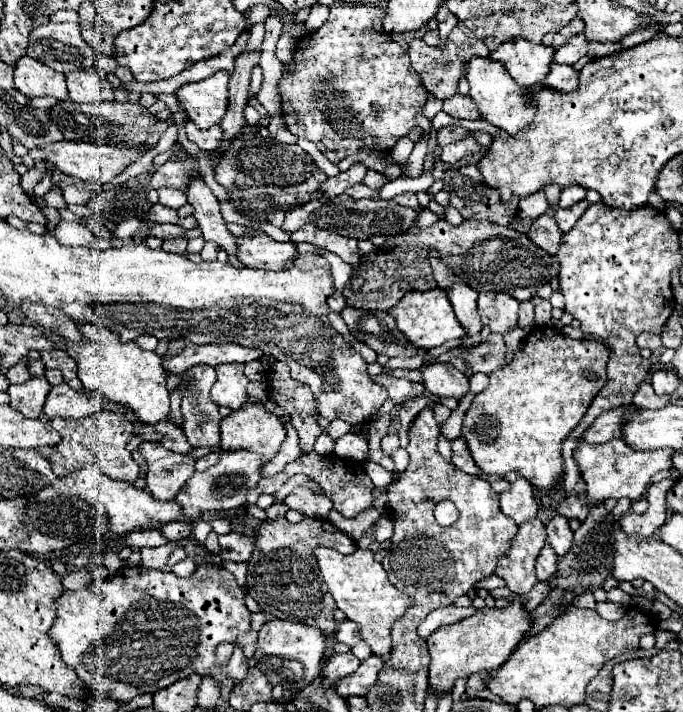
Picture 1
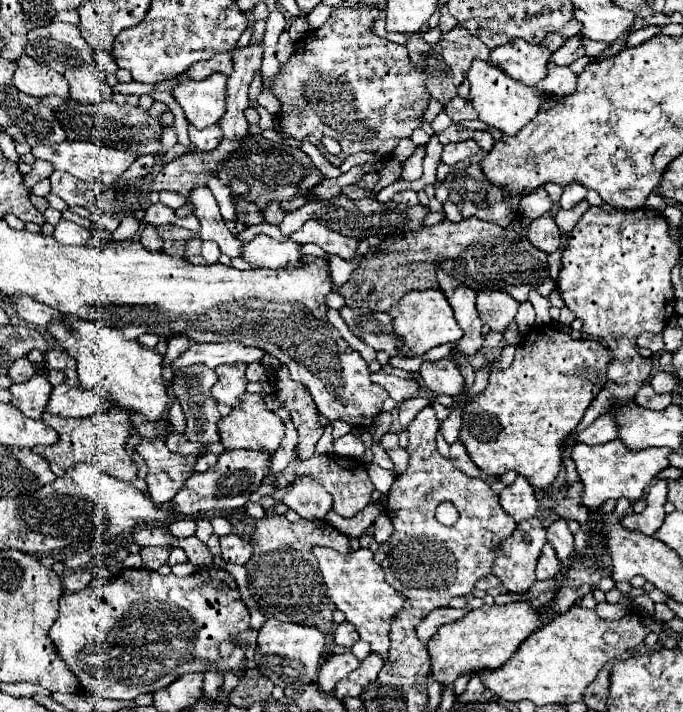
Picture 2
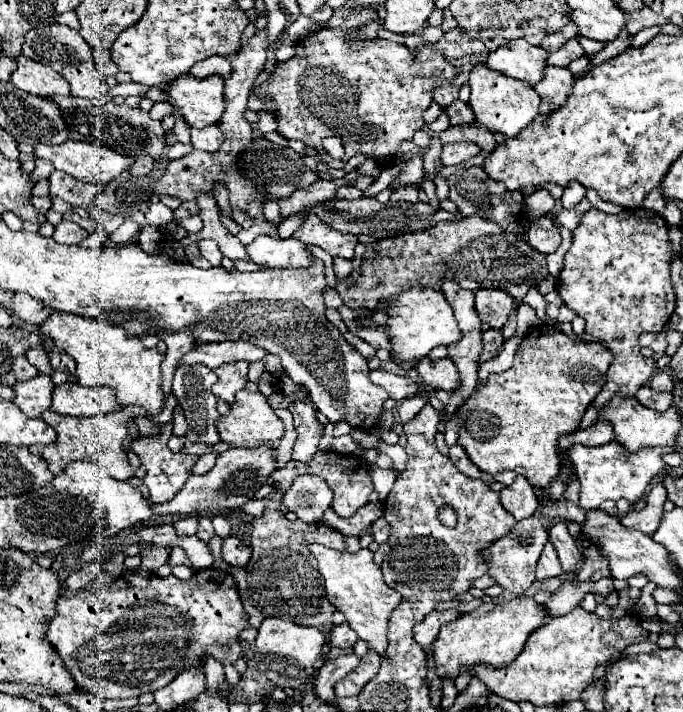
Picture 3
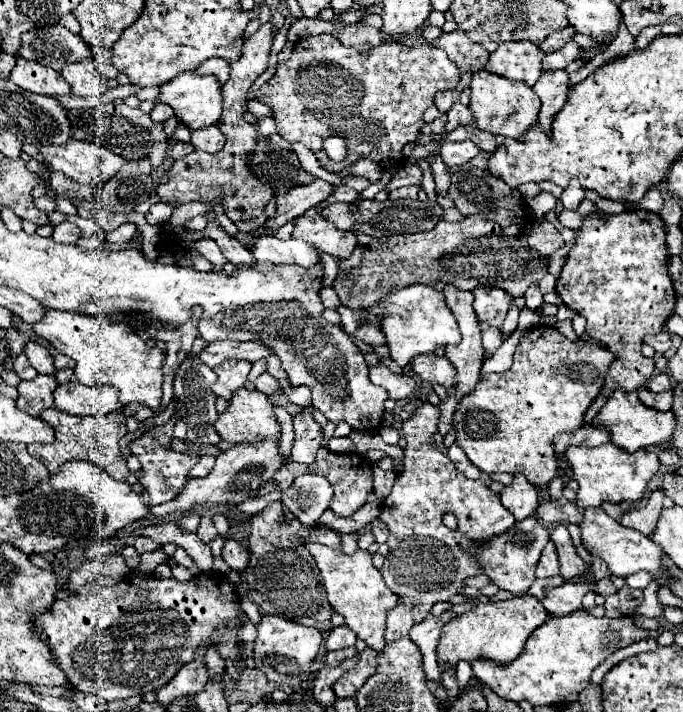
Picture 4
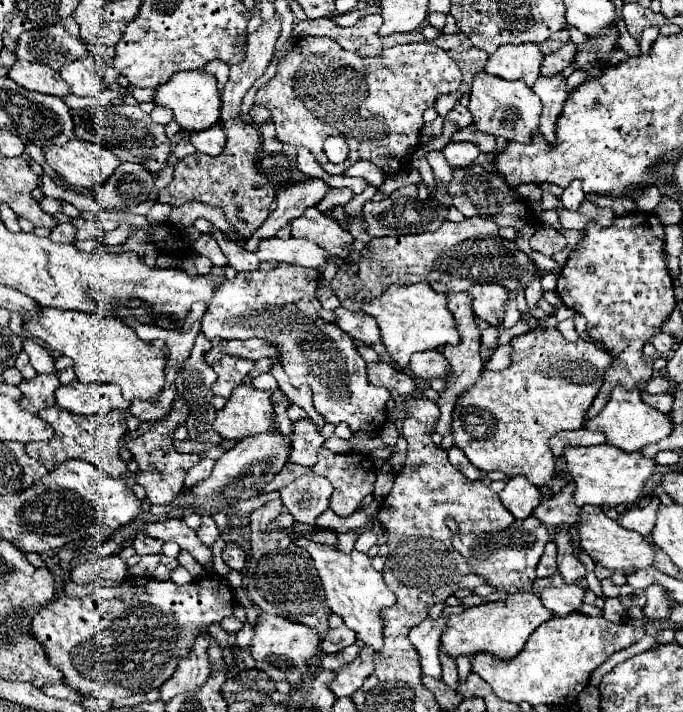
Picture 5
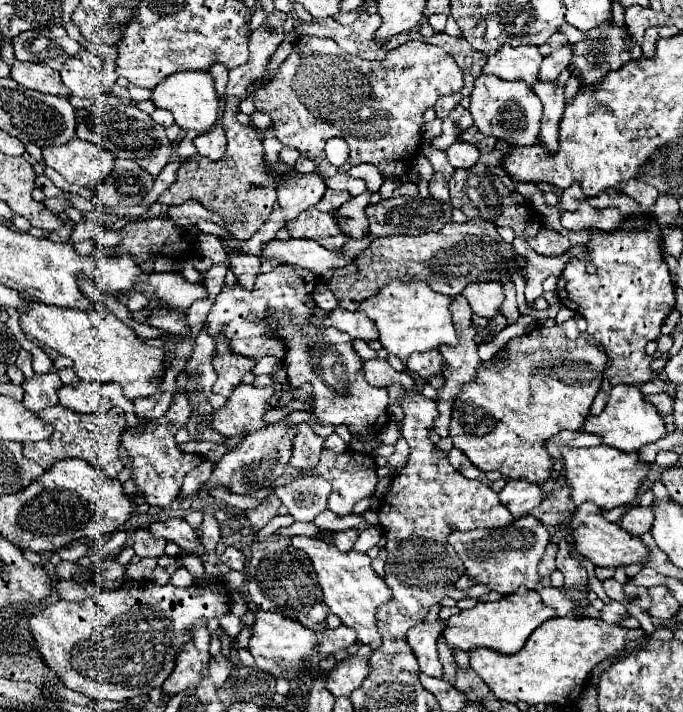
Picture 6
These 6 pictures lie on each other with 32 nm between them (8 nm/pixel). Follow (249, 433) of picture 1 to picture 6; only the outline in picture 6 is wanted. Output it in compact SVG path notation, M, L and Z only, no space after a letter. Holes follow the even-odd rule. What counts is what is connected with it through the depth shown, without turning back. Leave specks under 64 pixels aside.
M238 384L238 388L234 388L234 392L228 396L226 404L220 410L214 410L210 426L226 438L268 426L266 422L262 422L262 416L270 410L268 398L272 394L274 388Z

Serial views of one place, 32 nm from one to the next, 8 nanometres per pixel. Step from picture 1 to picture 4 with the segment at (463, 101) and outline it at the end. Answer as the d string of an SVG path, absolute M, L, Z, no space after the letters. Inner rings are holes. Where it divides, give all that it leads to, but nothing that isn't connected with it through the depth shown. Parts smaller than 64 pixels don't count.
M456 102L446 116L448 116L448 122L446 122L444 132L450 132L450 130L454 130L458 126L466 126L466 124L472 124L474 122L474 116L472 116L470 108L464 106L462 102Z

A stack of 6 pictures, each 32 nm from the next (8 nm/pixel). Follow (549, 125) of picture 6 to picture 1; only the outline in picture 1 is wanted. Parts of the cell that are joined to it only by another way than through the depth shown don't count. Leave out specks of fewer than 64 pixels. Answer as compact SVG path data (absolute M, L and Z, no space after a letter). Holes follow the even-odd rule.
M552 62L546 80L538 82L538 86L558 92L574 92L578 88L578 72L572 66L562 66Z

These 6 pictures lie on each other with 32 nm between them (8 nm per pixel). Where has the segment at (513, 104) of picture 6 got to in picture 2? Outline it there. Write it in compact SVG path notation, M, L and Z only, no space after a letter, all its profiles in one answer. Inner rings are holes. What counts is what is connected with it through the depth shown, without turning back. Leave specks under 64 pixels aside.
M474 60L468 72L468 82L470 82L470 102L478 112L480 122L484 122L486 126L492 126L508 136L516 136L538 114L540 94L536 92L536 88L510 78L500 68L494 68L482 60Z

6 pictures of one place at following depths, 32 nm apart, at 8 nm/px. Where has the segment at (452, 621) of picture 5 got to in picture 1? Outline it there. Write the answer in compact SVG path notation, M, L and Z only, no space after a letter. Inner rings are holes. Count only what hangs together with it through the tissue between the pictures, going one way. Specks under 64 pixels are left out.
M510 602L504 608L484 606L466 620L438 628L428 638L428 650L432 658L430 684L436 688L436 694L442 696L444 692L450 692L458 678L468 678L476 672L498 670L510 658L520 640L530 632L530 628L530 612L524 608L522 602Z

